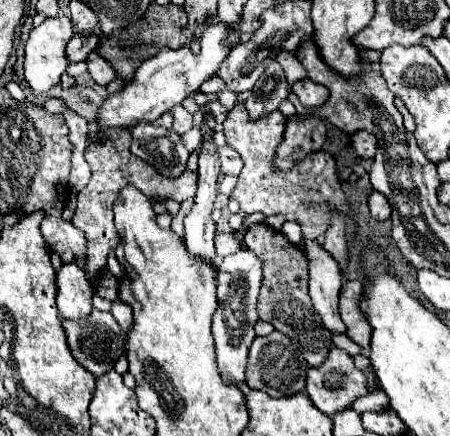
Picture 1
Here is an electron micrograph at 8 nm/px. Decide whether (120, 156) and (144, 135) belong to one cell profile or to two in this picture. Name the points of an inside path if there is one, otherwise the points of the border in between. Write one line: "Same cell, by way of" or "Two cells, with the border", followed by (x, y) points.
Two cells, with the border (131, 128), (132, 144), (130, 145), (130, 151), (135, 156), (141, 158), (141, 160), (151, 164), (161, 174)

